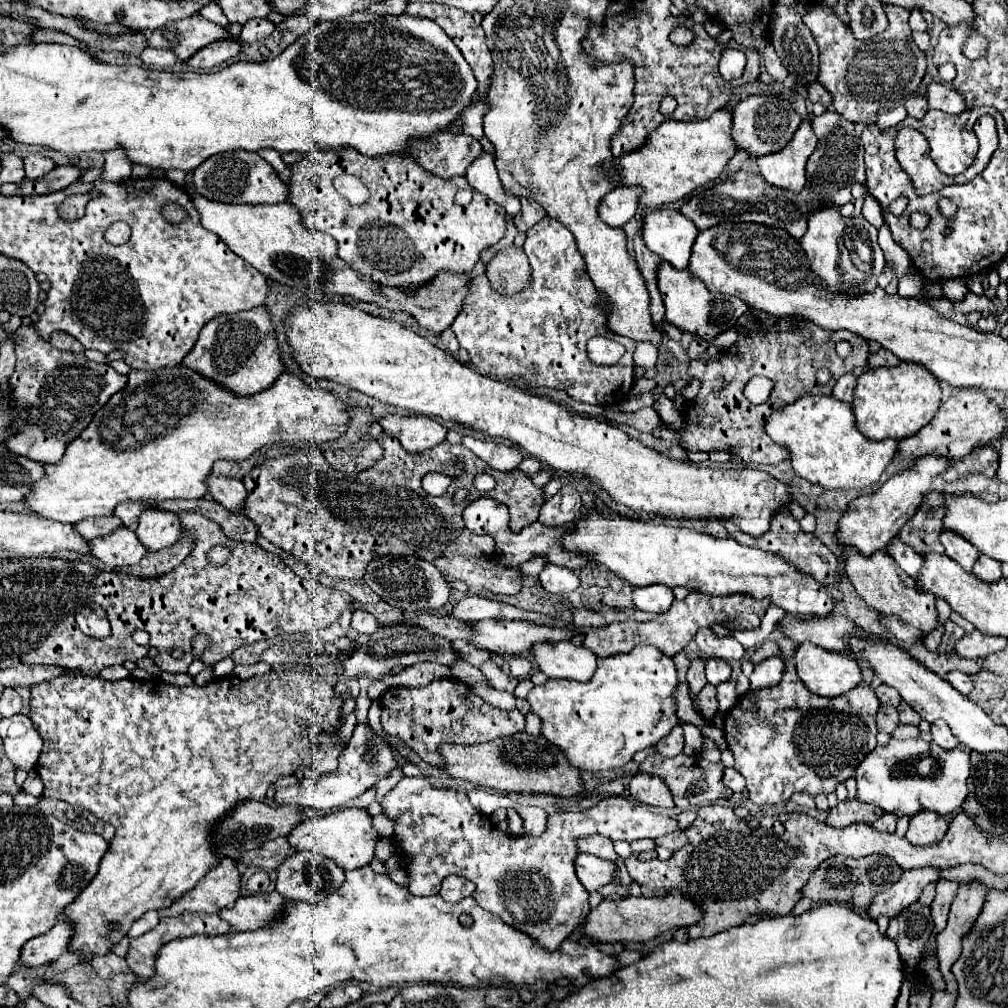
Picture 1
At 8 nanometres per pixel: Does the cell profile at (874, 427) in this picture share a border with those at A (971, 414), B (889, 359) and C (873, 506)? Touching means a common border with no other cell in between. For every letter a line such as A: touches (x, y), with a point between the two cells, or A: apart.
A: touches (923, 426)
B: touches (887, 366)
C: apart

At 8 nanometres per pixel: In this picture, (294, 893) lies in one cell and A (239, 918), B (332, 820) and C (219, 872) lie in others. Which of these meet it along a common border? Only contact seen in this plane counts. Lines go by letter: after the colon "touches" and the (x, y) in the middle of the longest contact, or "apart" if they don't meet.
A: touches (280, 894)
B: touches (323, 856)
C: apart

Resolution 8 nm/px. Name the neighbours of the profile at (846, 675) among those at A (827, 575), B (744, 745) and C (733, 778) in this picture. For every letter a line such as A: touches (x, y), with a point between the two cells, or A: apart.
A: apart
B: touches (815, 692)
C: apart

